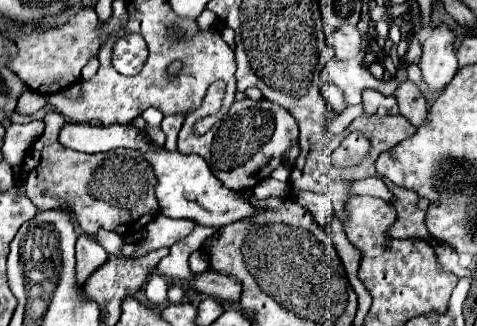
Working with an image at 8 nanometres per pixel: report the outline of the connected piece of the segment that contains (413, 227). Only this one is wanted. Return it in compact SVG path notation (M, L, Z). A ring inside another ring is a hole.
M387 180L387 188L395 194L395 210L397 210L397 224L391 226L391 236L396 239L423 238L429 240L431 234L425 228L425 212L415 206L419 200L413 190L405 190L401 186L393 186Z

